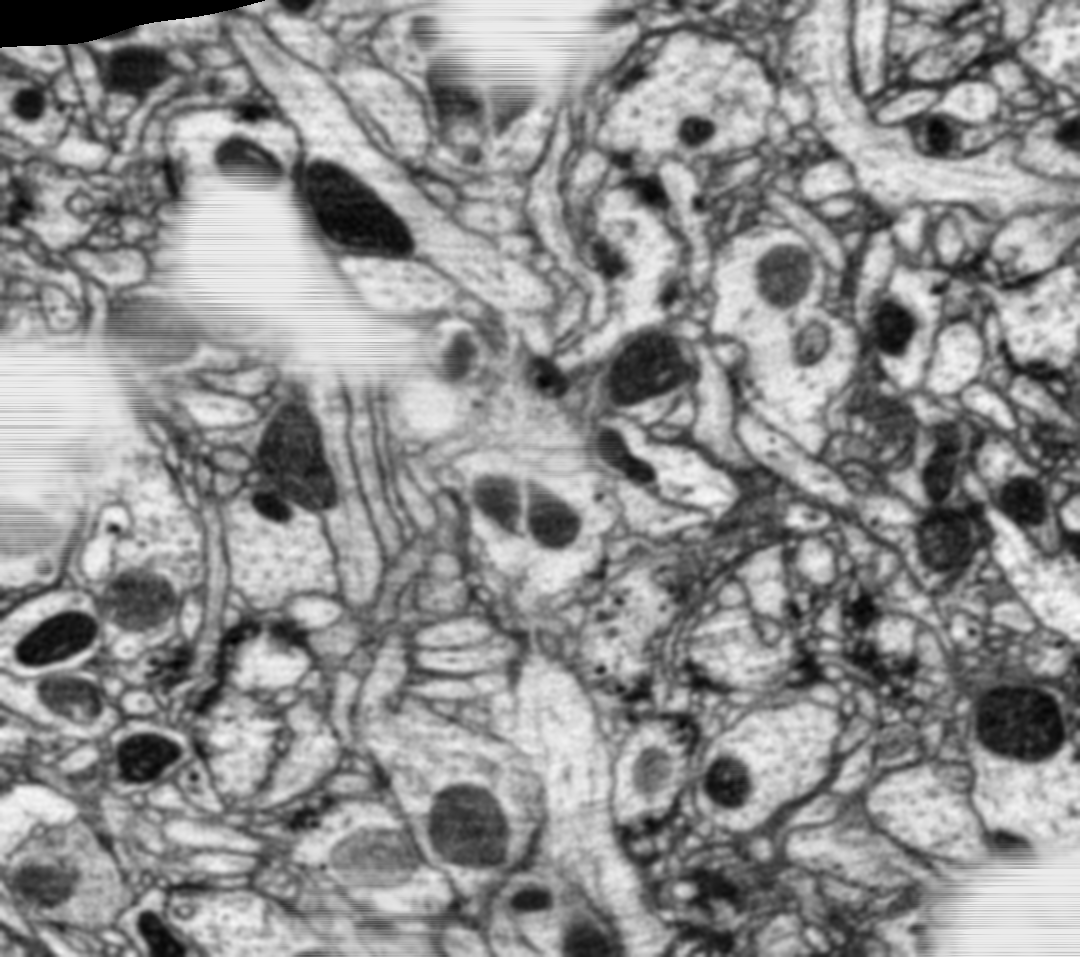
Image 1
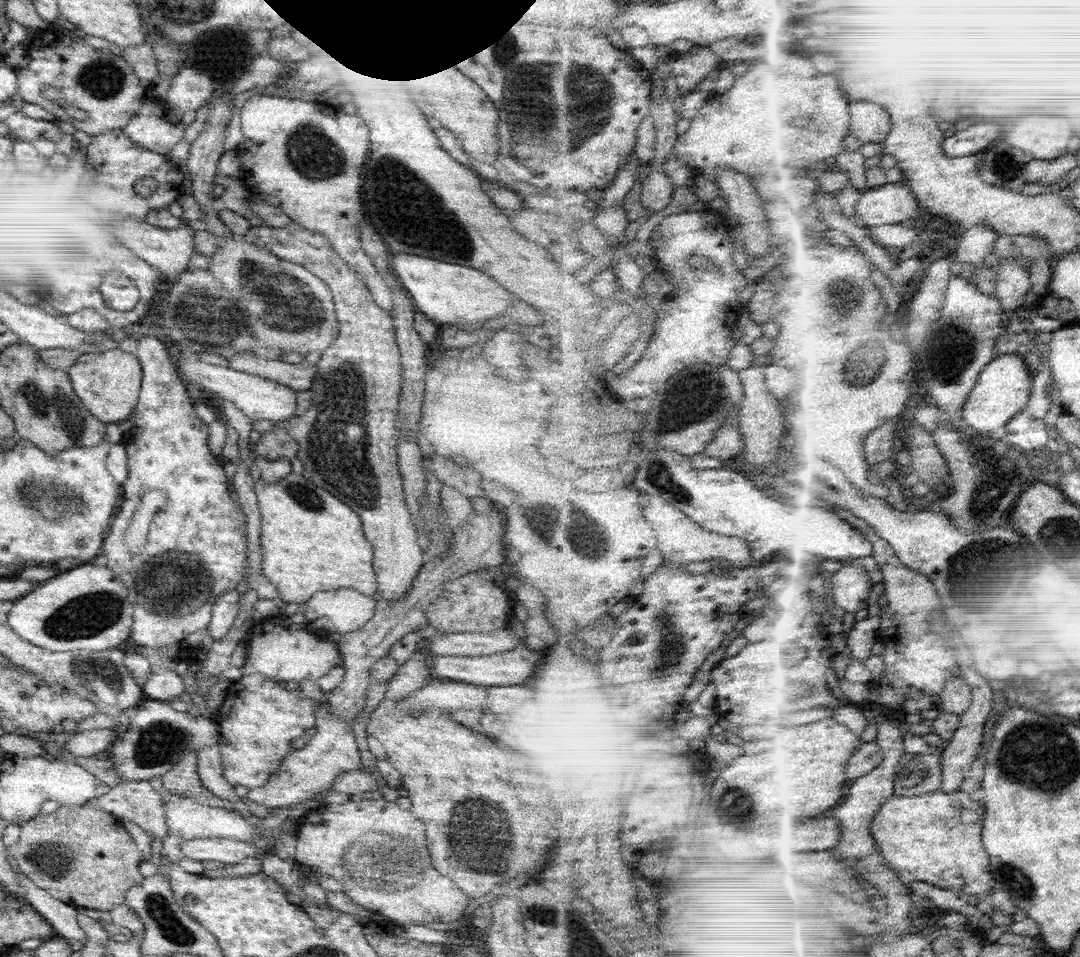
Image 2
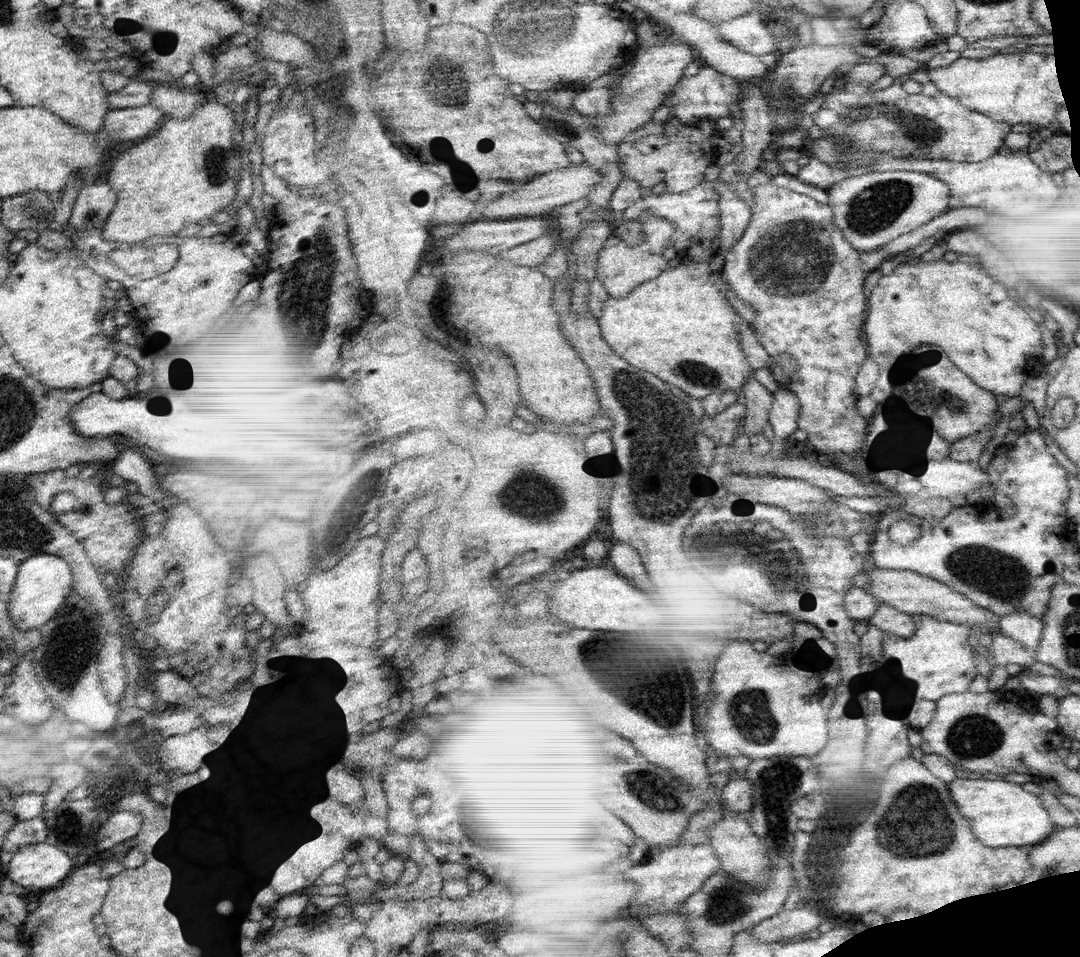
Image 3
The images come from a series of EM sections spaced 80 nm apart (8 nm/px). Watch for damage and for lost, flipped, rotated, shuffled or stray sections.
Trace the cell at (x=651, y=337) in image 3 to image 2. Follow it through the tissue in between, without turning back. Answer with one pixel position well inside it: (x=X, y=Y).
(x=311, y=542)

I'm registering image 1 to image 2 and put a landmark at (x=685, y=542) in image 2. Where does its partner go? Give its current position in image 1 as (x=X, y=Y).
(x=646, y=515)

